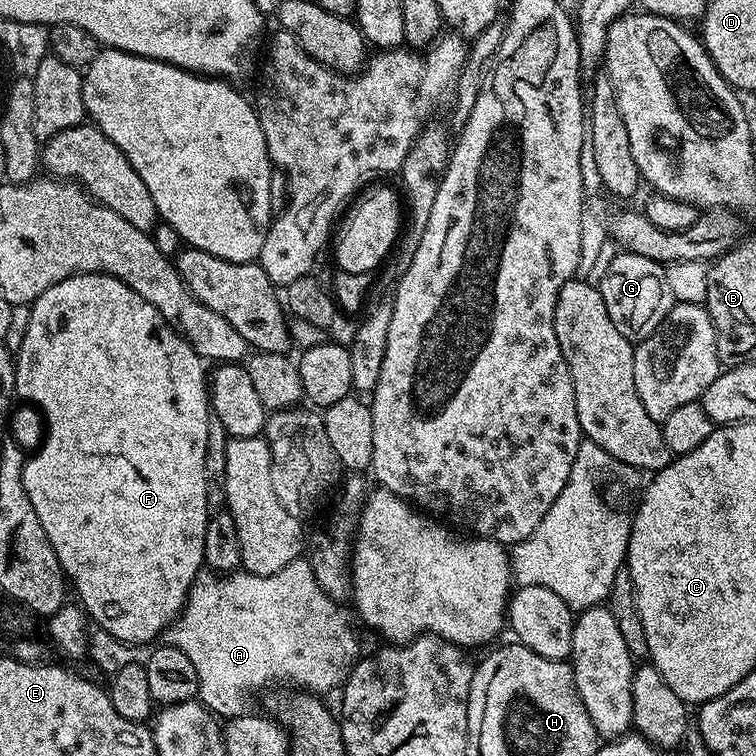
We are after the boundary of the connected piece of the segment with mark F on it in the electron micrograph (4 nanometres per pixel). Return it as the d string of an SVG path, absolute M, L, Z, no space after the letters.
M81 272L79 276L66 278L62 282L58 282L58 286L50 286L50 290L46 290L46 294L42 294L30 307L32 313L30 314L29 329L26 330L26 336L22 341L20 351L15 353L14 356L14 363L16 365L15 395L19 399L21 396L21 401L27 402L29 405L35 405L43 413L43 422L46 425L46 435L43 438L43 443L38 451L35 454L29 455L24 462L24 481L26 482L26 494L30 494L30 506L34 506L34 511L38 514L38 522L42 522L42 530L46 530L46 538L50 538L50 546L54 546L54 554L58 554L58 562L62 566L65 577L71 583L72 580L76 583L76 592L80 595L78 603L84 609L89 621L97 629L113 635L114 638L127 646L139 646L138 644L148 643L148 645L151 645L153 643L151 640L155 636L157 639L164 629L184 611L190 586L205 567L204 543L206 542L206 522L210 515L206 504L206 438L207 422L210 415L210 380L206 375L205 361L200 359L200 355L185 342L179 332L174 331L165 322L162 314L158 314L158 310L154 306L150 306L150 302L146 302L146 298L142 298L142 294L130 290L130 286L126 286L126 282L122 282L113 276L106 276L103 272Z

